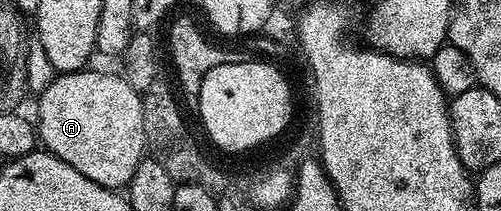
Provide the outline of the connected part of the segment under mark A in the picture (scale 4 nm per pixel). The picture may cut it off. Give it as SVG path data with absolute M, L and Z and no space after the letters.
M84 69L56 74L50 85L38 92L38 142L41 144L42 150L65 161L65 165L73 165L73 169L77 169L77 173L81 173L81 177L89 177L89 181L97 181L97 185L102 187L123 189L131 182L137 165L145 158L147 151L143 100L140 92L132 89L122 74L110 75L107 71L91 70Z

